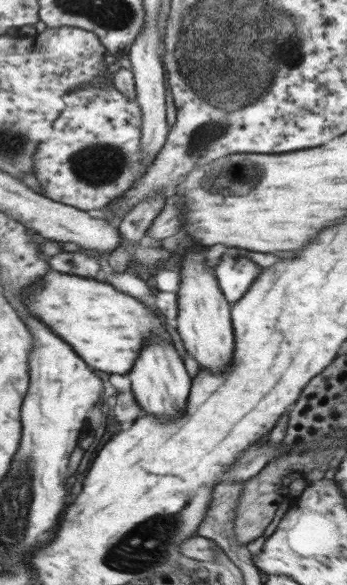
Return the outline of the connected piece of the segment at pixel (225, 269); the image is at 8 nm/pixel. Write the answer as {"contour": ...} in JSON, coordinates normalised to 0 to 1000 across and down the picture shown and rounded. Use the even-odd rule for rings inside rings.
{"contour":[[[643,436],[625,453],[625,474],[637,474],[637,487],[648,487],[648,501],[660,501],[660,516],[686,516],[720,497],[735,477],[752,472],[755,456],[712,439],[677,443],[666,436]]]}

